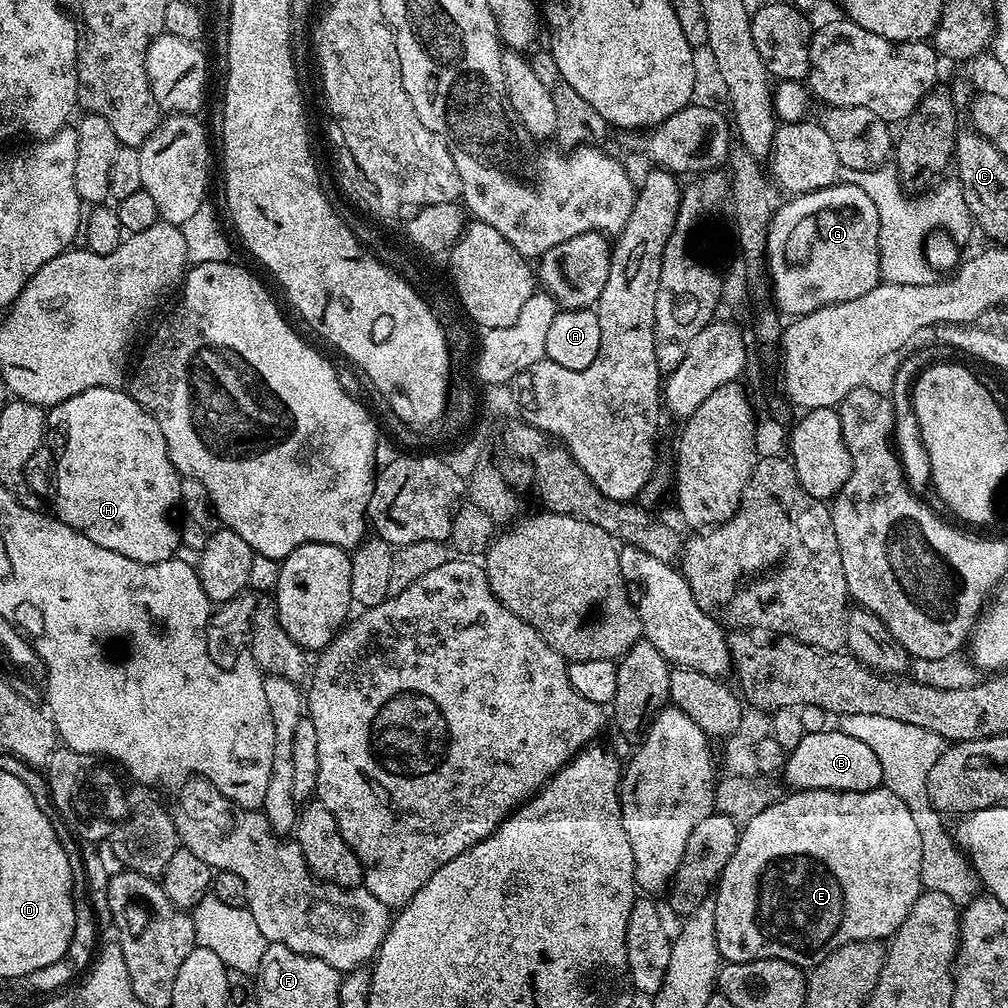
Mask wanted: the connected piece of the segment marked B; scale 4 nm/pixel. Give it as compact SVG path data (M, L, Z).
M821 730L804 732L788 754L788 763L784 765L783 779L788 779L788 788L792 790L834 790L835 792L865 792L883 785L882 762L878 762L878 754L858 738L839 730Z

